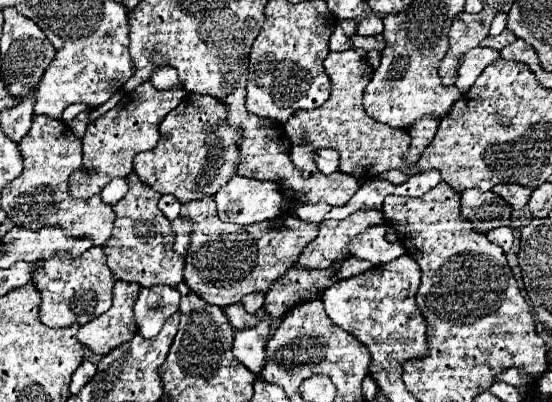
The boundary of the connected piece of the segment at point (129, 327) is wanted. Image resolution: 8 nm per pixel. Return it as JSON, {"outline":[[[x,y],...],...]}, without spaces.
{"outline":[[[117,281],[113,287],[111,309],[91,323],[81,325],[79,341],[97,355],[105,355],[117,345],[129,341],[137,333],[137,321],[133,319],[133,299],[137,299],[137,291],[141,291],[137,283]]]}

